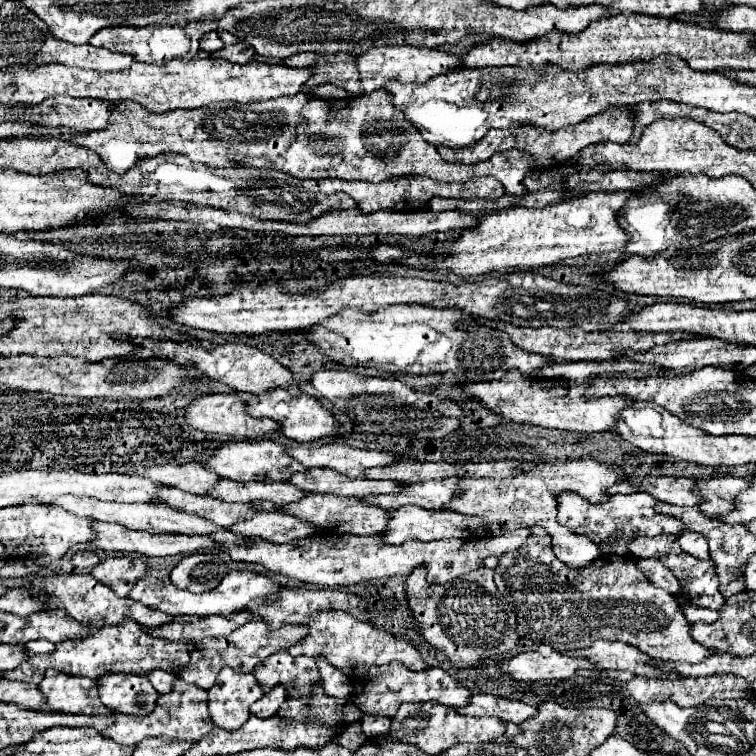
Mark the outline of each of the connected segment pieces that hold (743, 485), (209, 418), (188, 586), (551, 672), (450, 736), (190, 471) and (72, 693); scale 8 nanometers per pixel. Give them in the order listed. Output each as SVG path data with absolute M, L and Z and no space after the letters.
M718 477L718 479L702 479L698 481L698 489L702 491L706 503L700 505L700 511L708 517L728 515L734 511L736 501L734 495L752 487L750 481L740 477Z
M214 393L200 397L192 401L186 407L186 423L198 431L208 431L208 433L222 433L222 435L232 435L238 441L250 441L260 435L266 435L270 431L278 431L280 425L274 419L262 417L262 419L252 419L246 411L246 403L236 399L236 395L224 395L224 393Z
M186 555L170 573L170 581L178 589L202 593L214 589L226 575L222 555Z
M538 651L520 653L502 663L502 669L522 681L560 681L574 675L576 669L594 669L594 663L584 657L570 657L554 651L550 657L542 657Z
M426 701L426 703L404 703L398 713L392 717L392 729L390 735L402 739L404 743L414 743L418 745L424 753L438 755L438 751L444 751L446 747L452 747L456 743L464 741L494 741L502 737L506 731L504 723L494 717L468 717L460 715L454 707L436 703L436 701Z
M186 463L186 465L156 465L136 469L134 473L152 479L154 483L162 483L168 487L178 487L182 491L190 491L196 495L204 495L214 489L222 479L214 471L210 471L202 463Z
M48 669L40 691L46 697L46 709L74 715L108 715L112 713L102 705L98 697L98 685L94 679L66 675L62 671Z

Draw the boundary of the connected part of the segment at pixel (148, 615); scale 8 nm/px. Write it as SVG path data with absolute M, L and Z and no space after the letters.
M60 575L60 577L36 577L30 583L32 591L44 591L48 595L48 603L46 609L64 609L68 613L68 617L80 621L80 623L90 623L92 627L102 627L102 625L116 625L122 623L126 619L134 619L150 629L160 627L162 623L170 623L174 617L158 611L158 609L150 609L150 607L142 607L142 603L126 597L118 597L110 587L106 587L104 583L100 583L98 579L94 579L92 575Z

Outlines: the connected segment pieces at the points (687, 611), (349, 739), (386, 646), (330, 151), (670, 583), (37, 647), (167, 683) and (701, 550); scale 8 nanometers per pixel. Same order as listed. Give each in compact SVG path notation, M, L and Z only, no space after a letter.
M686 605L684 607L684 615L692 623L714 623L720 617L720 611L698 607L698 605Z
M350 723L350 725L336 737L336 741L338 741L340 745L348 747L350 751L354 751L354 747L362 745L362 743L364 743L364 733L362 733L360 723Z
M344 611L322 613L322 615L318 615L318 619L312 619L306 625L310 629L306 639L298 641L288 651L292 655L308 655L308 657L324 655L334 667L342 669L348 677L354 677L354 673L360 675L370 665L388 665L392 661L406 663L406 667L414 669L414 671L428 669L428 665L422 659L420 651L414 649L414 645L410 645L406 639L402 639L402 637L398 637L398 635L394 635L394 633L382 629L382 627L374 627L370 623L362 623L362 621L354 619L352 615L348 615Z
M386 89L372 91L370 95L338 99L334 103L326 103L324 99L314 99L302 109L302 117L306 119L306 127L298 131L296 141L286 151L286 155L278 157L272 165L274 169L282 169L288 175L298 179L356 179L380 183L392 177L404 175L426 175L434 181L446 183L466 183L472 177L492 175L504 185L506 195L524 197L526 185L526 169L534 167L534 157L526 151L512 149L494 153L488 161L480 161L474 165L464 163L448 163L440 159L434 145L422 139L422 133L406 123L402 111L392 105L392 93Z
M638 559L638 561L636 561L636 565L640 567L640 571L648 577L648 581L652 585L666 589L672 595L678 595L680 583L678 583L678 579L674 579L674 573L664 563L660 563L658 559Z
M34 641L34 643L26 643L24 647L30 653L50 653L50 651L54 651L54 643L50 643L50 641Z
M154 669L154 671L150 671L146 677L148 677L148 681L158 689L158 693L166 693L166 691L172 689L174 677L172 677L170 673L162 671L162 669Z
M686 531L678 537L680 541L680 547L694 555L694 557L700 557L700 559L708 559L708 547L706 547L706 537L700 535L700 533L694 533L694 531Z

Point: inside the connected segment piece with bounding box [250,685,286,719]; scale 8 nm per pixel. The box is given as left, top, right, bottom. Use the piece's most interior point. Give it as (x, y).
(269, 703)

